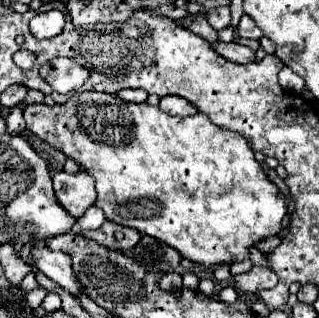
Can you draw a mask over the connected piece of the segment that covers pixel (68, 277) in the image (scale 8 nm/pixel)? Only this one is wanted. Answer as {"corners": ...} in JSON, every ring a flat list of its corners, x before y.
{"corners":[[37,244,33,248,31,258,35,260,37,268,51,278,53,282,57,282,67,294,71,296,79,296,83,294,83,286,77,280,73,268,71,268,71,258,65,252,51,252,49,248,45,248,43,244]]}

